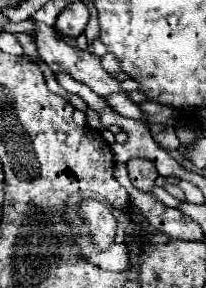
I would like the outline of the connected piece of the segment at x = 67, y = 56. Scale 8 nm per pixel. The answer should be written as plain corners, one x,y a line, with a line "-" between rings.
36,23
36,45
38,45
38,55
44,63
48,63
48,67
54,73
68,73
72,79
88,85
94,93
98,93
100,97
108,97
114,91
120,91
120,81
116,77
112,77
108,71
104,71
100,57
88,53
88,51
80,51
78,47
70,47
66,41
62,41
60,37
56,37
54,29
48,25
38,25

